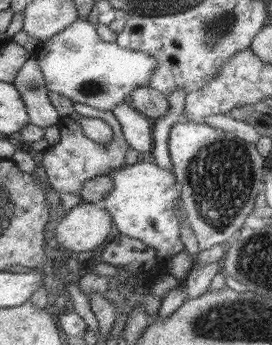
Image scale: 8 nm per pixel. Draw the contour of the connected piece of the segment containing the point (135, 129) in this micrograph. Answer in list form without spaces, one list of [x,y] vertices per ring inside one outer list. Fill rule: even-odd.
[[[126,103],[113,106],[112,112],[121,123],[123,134],[130,148],[138,153],[149,152],[153,147],[151,124],[149,120],[136,112]]]

